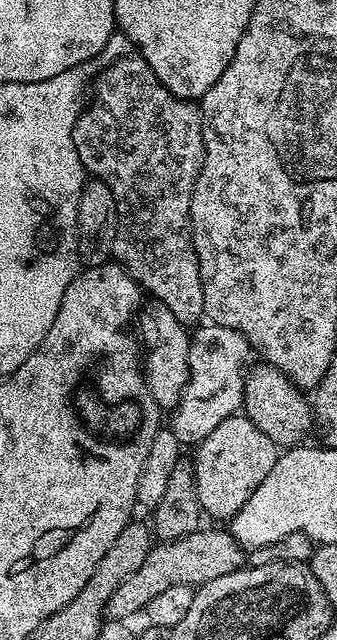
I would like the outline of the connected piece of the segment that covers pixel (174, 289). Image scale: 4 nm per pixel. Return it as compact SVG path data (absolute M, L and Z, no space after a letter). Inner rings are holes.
M126 54L104 66L106 68L102 72L100 69L92 81L93 97L90 100L88 97L77 118L73 141L86 173L102 180L117 203L117 233L113 239L112 259L152 299L163 302L181 324L200 325L205 316L205 299L199 262L193 249L193 229L189 227L191 194L205 160L200 107L167 90L140 54Z

